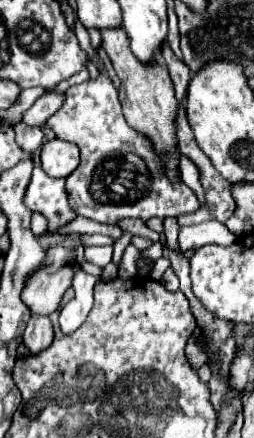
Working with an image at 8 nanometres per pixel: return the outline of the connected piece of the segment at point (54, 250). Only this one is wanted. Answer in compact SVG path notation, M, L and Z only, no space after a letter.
M68 239L48 247L42 265L30 275L22 289L22 301L32 313L50 315L58 309L64 291L72 285L72 265L76 263L74 253L80 245L78 239Z

